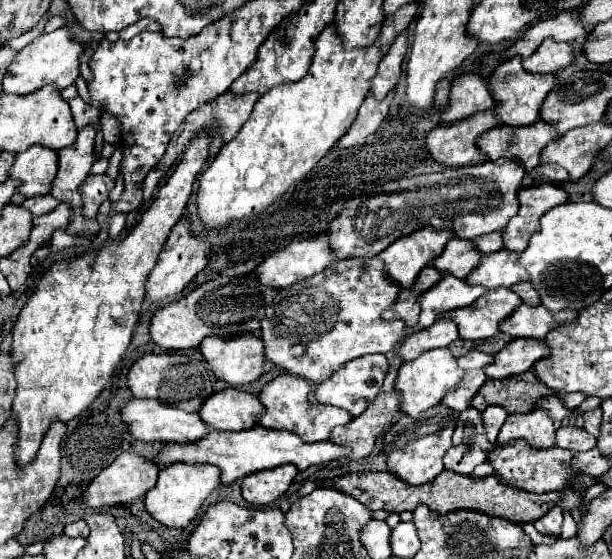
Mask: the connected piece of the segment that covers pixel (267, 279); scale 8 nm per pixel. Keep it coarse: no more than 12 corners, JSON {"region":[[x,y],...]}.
{"region":[[325,238],[291,242],[255,268],[281,290],[323,272],[335,254]]}

